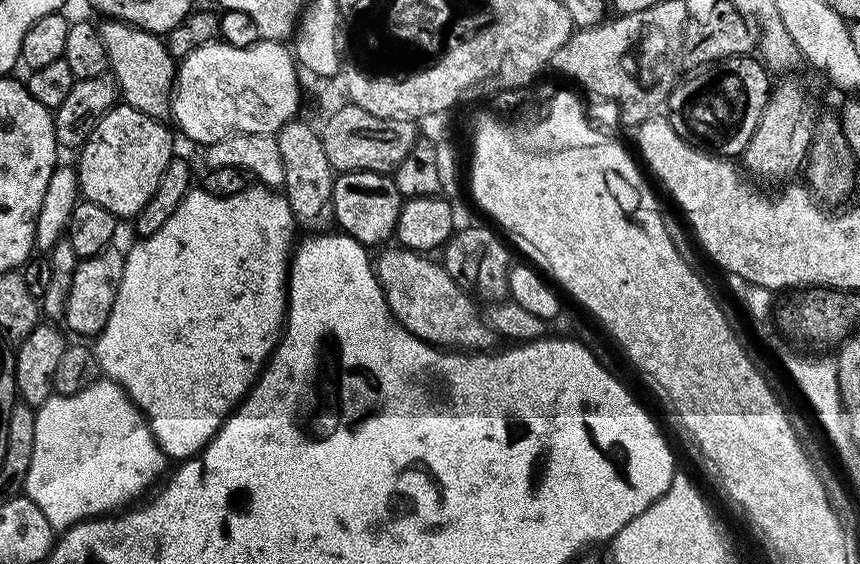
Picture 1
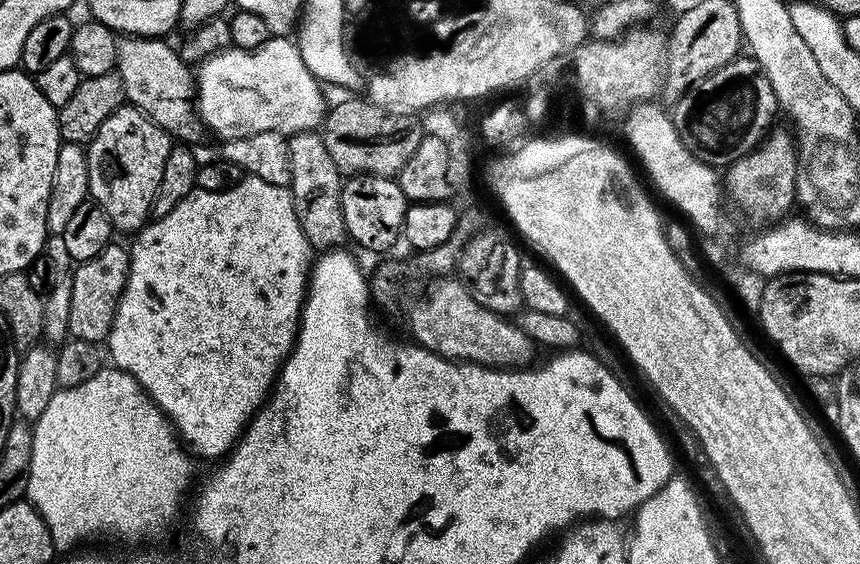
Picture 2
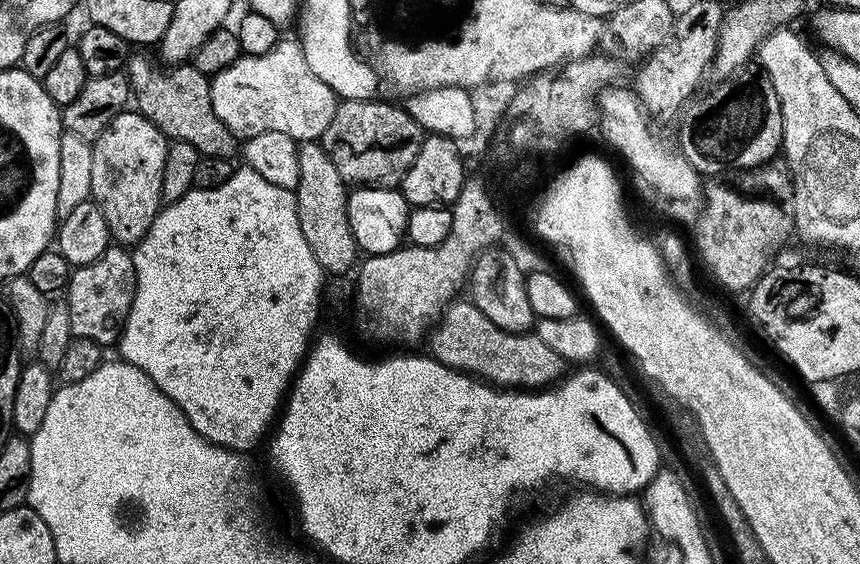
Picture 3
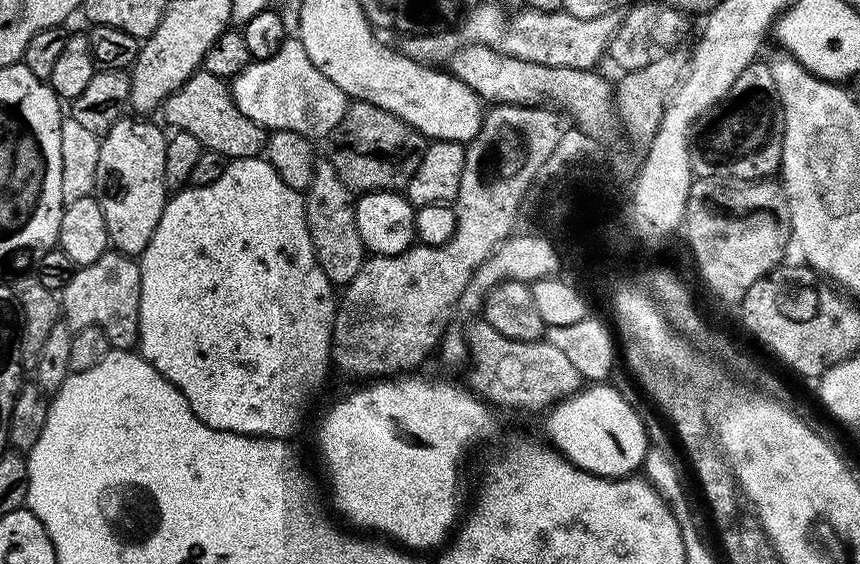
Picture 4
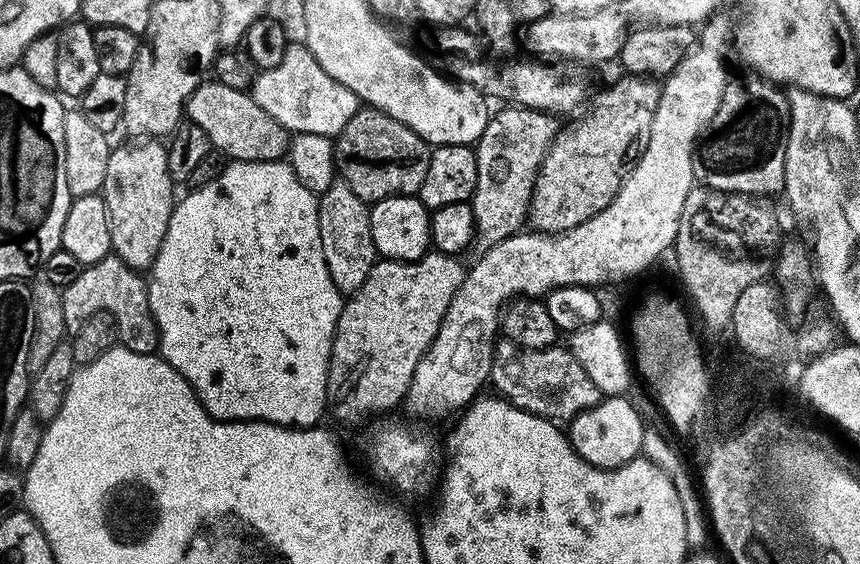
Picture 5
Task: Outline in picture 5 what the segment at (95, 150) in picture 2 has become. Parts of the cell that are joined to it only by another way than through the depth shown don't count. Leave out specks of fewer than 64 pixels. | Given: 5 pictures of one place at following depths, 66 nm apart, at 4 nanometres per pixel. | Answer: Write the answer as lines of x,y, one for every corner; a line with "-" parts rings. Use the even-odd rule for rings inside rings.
140,138
135,142
128,142
132,144
120,144
115,145
112,148
110,158
106,162
106,182
102,189
102,195
106,202
106,214
108,215
108,221
110,222
110,242
112,243
112,252
118,258
122,258
122,262
126,262
126,266
137,270
151,269
154,258
158,254
158,250
162,246
162,238
166,234
166,226
170,224
170,214
174,205
174,197
172,198
172,187
174,187
174,181
172,175
168,172
168,149
159,139
156,138

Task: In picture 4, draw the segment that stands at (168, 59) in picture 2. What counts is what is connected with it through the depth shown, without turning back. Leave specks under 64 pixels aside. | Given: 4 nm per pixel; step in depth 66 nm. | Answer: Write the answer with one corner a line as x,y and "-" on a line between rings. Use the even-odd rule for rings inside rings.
196,72
162,105
162,113
177,132
194,134
201,149
220,152
228,160
241,160
247,156
260,156
266,148
266,132
246,114
238,110
232,100
229,85
214,74

